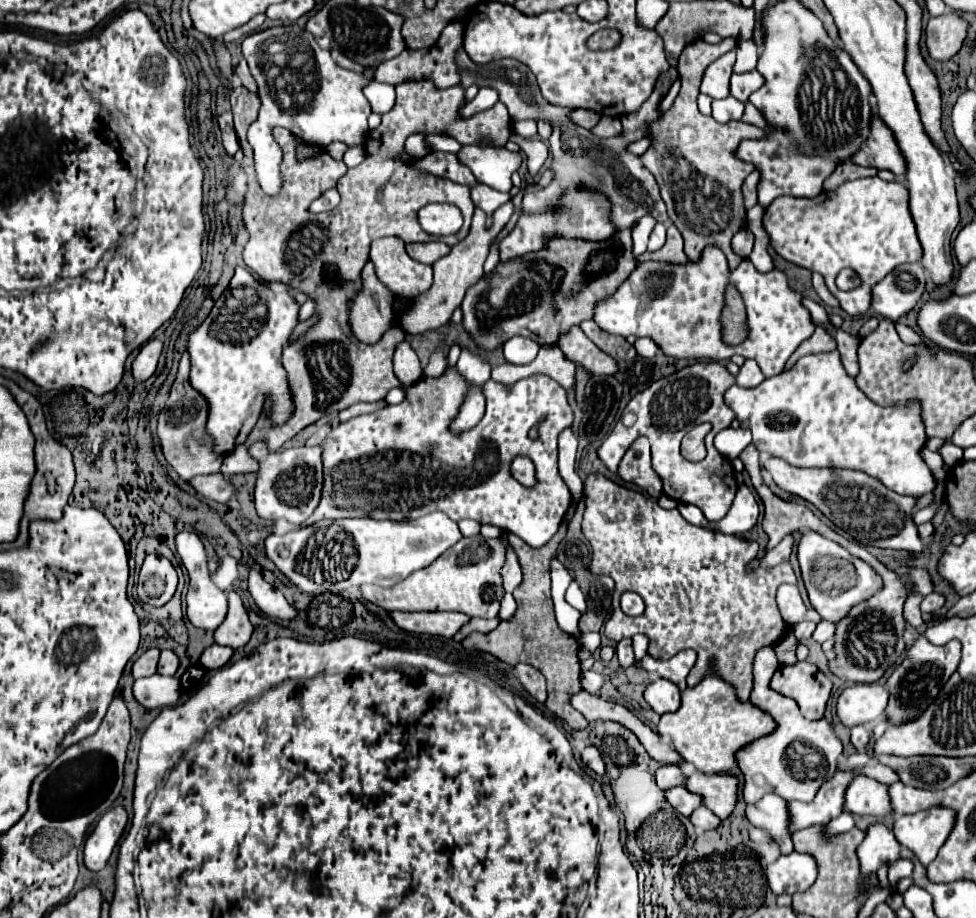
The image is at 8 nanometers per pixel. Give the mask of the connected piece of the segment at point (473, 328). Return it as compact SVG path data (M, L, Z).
M632 227L620 229L606 241L550 237L540 251L524 253L520 257L498 263L486 279L466 289L462 301L464 329L484 349L494 349L514 335L530 337L538 341L538 345L552 345L554 337L558 337L562 329L570 329L570 325L580 325L584 319L592 319L596 301L608 297L614 287L618 287L632 273L632 269L636 267L636 255L632 253L630 231Z

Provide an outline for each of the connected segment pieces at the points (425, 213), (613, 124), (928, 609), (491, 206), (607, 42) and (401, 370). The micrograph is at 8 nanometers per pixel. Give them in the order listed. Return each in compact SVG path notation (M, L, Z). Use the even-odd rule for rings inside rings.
M428 203L418 211L418 221L426 233L454 235L462 227L462 213L452 203Z
M602 117L600 123L590 129L596 137L616 137L622 133L622 123L618 117Z
M932 593L932 595L924 597L924 601L922 601L920 609L922 609L924 613L936 613L938 609L942 609L944 601L946 601L946 599L944 599L944 595L940 595L940 593Z
M476 185L476 187L472 189L472 201L474 201L474 205L476 205L478 209L486 211L486 213L496 211L500 205L508 203L510 199L512 199L510 193L496 191L496 189L488 187L488 185Z
M604 29L594 33L586 45L588 49L614 49L618 43L620 43L620 33L612 29Z
M402 341L396 345L393 358L398 361L398 367L393 368L394 373L402 385L408 387L422 377L422 365L408 341Z

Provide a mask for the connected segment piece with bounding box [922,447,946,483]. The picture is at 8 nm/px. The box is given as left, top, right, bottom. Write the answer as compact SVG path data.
M926 447L922 449L922 457L924 457L924 461L928 463L928 467L932 469L934 481L936 481L936 483L944 481L944 477L946 477L946 469L944 469L944 459L942 459L942 457L938 455L938 453L932 453L932 451L928 451Z

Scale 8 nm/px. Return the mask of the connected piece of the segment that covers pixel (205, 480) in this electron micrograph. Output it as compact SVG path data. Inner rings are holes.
M222 473L194 477L194 479L190 479L190 485L204 497L218 501L218 503L228 503L238 495L238 489Z

